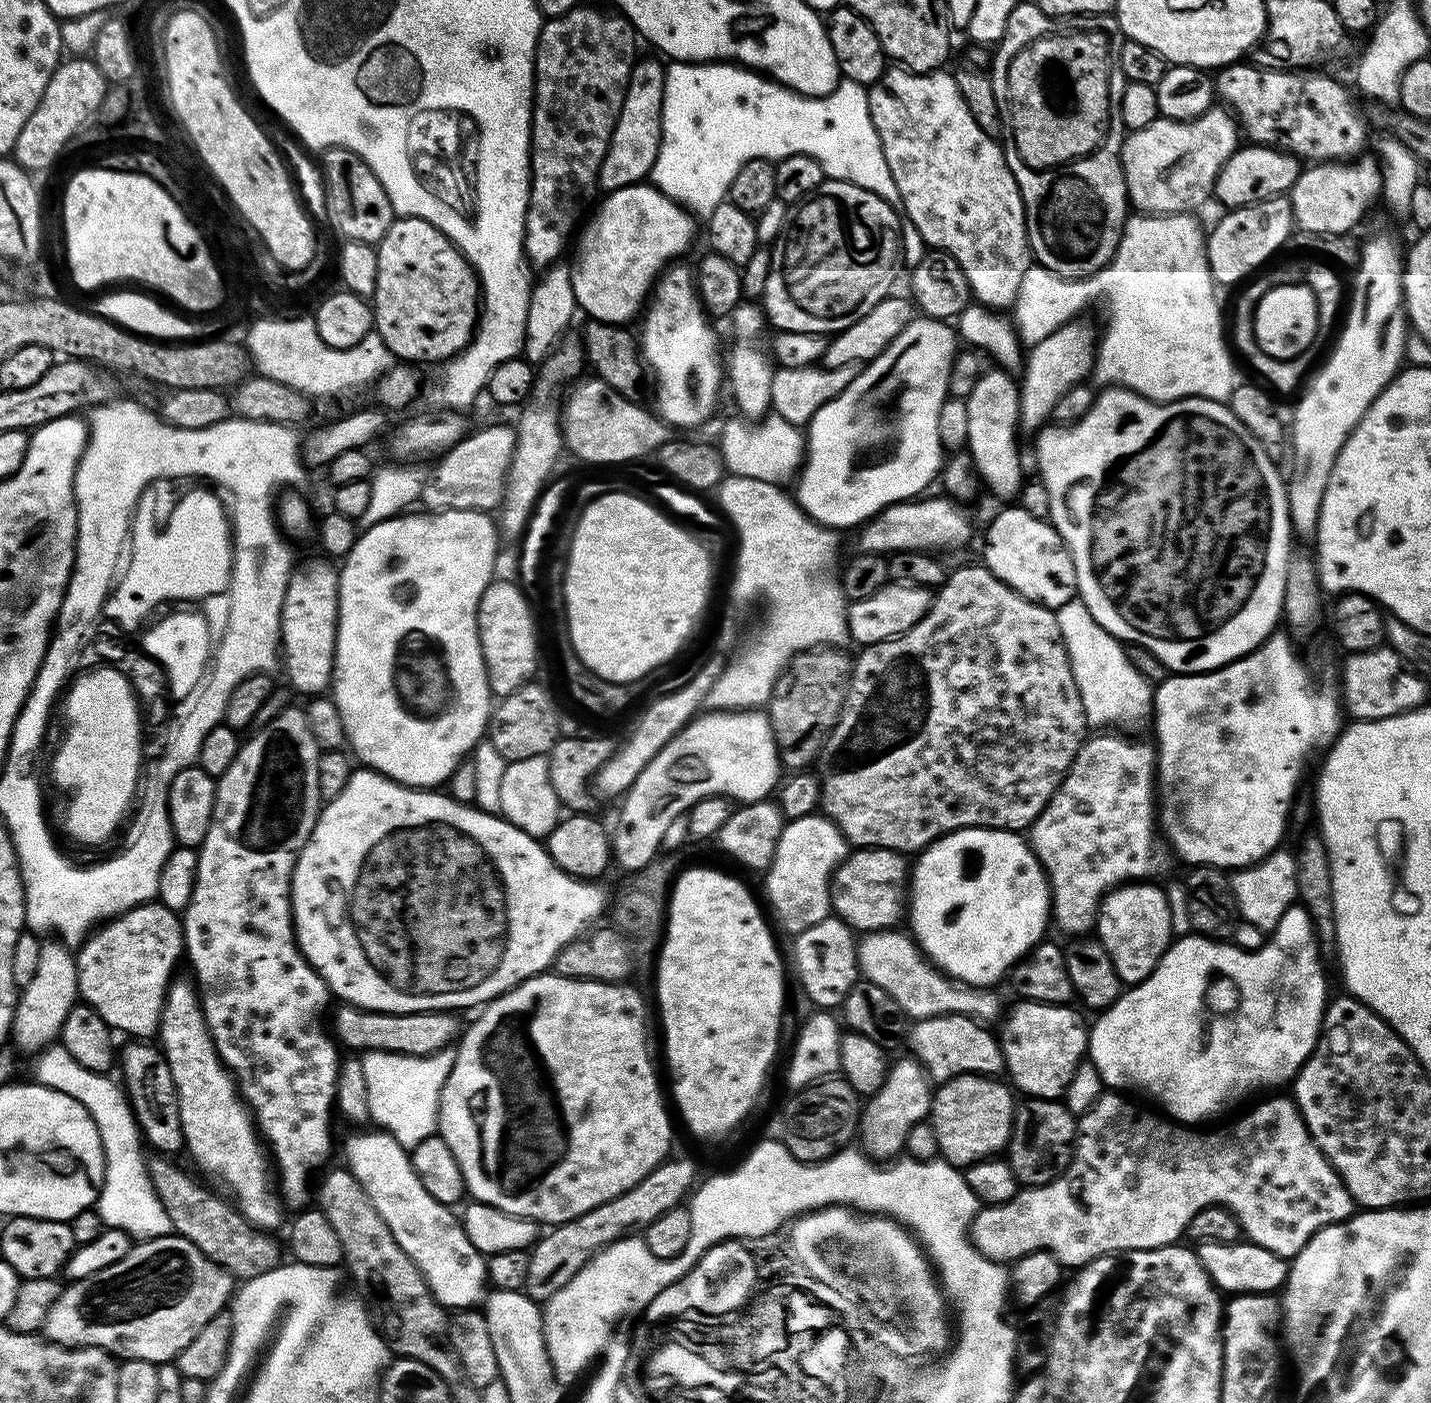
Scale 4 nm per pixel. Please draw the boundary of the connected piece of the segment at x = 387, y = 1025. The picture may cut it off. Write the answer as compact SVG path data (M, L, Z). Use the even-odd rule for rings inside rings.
M341 1003L339 1007L336 1017L332 1020L331 1031L335 1039L343 1047L345 1044L348 1048L360 1048L359 1050L369 1052L430 1056L439 1053L438 1050L446 1047L448 1043L451 1045L462 1028L462 1024L452 1017L455 1015L448 1010L442 1012L370 1012L367 1008L358 1008L346 1003Z

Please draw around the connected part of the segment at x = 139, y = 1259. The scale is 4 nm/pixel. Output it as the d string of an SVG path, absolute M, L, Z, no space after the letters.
M171 1234L141 1240L133 1243L117 1263L82 1280L71 1281L68 1288L55 1297L57 1300L51 1301L42 1320L42 1332L51 1343L64 1347L94 1347L123 1361L145 1360L157 1366L167 1364L175 1361L180 1352L194 1342L194 1334L198 1334L210 1318L229 1307L232 1284L232 1275L210 1262L210 1258L184 1236Z

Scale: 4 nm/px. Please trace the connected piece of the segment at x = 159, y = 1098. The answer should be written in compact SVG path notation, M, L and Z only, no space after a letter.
M128 1042L122 1054L124 1056L124 1082L126 1097L131 1105L131 1110L139 1125L139 1131L146 1141L147 1147L156 1148L157 1153L169 1154L168 1152L181 1151L184 1148L184 1135L180 1129L180 1103L176 1101L176 1087L174 1078L170 1074L170 1066L164 1061L164 1053L159 1047L153 1046L148 1042Z

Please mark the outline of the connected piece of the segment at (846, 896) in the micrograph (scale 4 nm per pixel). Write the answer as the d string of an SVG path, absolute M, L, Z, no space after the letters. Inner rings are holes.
M856 848L849 851L831 875L831 907L848 926L858 932L885 931L897 927L906 900L910 864L889 848Z

